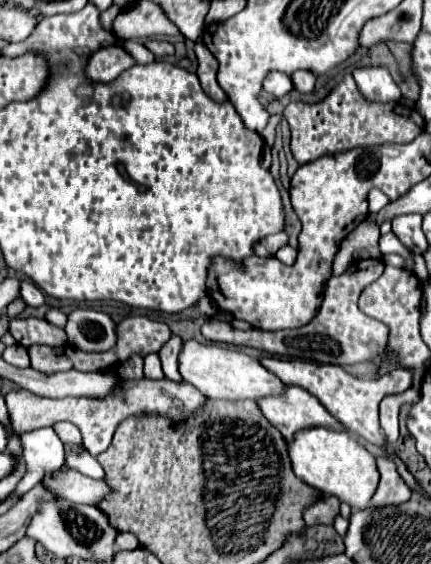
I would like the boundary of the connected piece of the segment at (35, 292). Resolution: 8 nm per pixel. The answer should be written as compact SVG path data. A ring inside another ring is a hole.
M29 281L21 283L21 299L29 307L41 307L43 305L43 293L41 293L41 289L37 285L29 283Z

